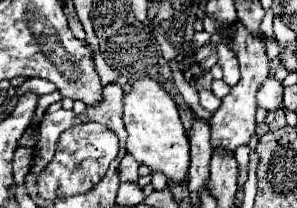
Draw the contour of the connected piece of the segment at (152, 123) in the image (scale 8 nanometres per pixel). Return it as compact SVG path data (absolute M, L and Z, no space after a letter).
M146 77L134 81L132 91L124 95L124 125L128 131L126 149L138 163L150 167L152 173L164 173L176 183L186 179L190 167L190 143L174 99L154 79Z

